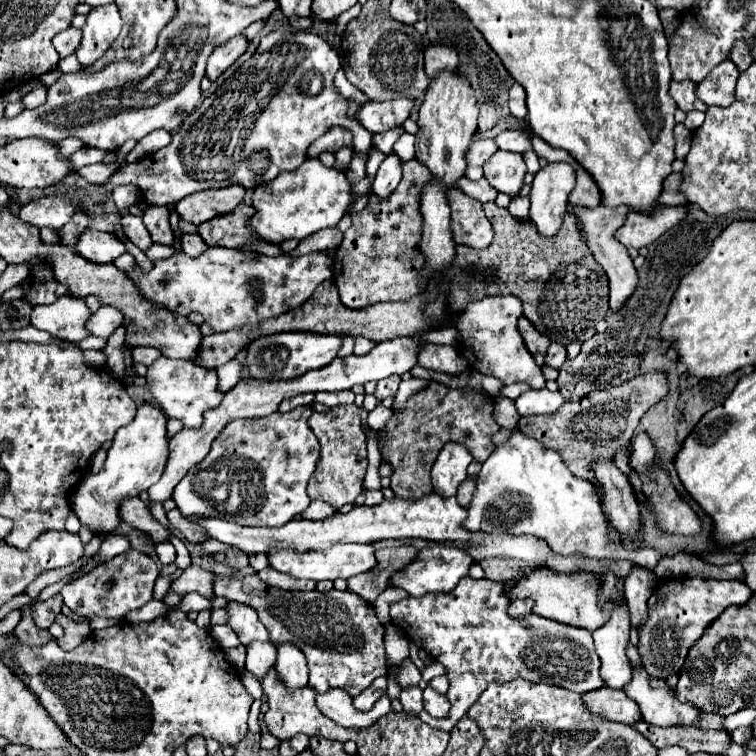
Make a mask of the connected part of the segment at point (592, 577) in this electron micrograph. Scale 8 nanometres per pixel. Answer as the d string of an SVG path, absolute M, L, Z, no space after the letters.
M539 569L531 575L525 575L523 581L517 579L515 585L509 591L509 597L529 597L535 601L535 613L545 617L545 619L553 619L559 621L563 625L571 625L571 627L581 627L587 629L589 633L593 633L597 627L601 627L611 613L611 605L605 605L605 609L601 611L597 605L597 595L599 595L599 579L595 573L555 573L551 569Z

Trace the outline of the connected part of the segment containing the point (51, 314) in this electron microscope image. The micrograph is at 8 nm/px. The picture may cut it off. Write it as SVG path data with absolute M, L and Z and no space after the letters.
M59 297L51 305L37 305L33 307L31 325L51 333L53 337L79 343L81 339L89 337L85 323L91 317L83 299L77 297Z

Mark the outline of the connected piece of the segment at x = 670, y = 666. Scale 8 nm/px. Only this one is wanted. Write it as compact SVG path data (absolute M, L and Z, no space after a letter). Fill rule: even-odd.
M703 577L683 579L659 579L655 593L649 601L649 617L639 629L639 655L643 667L651 677L669 677L679 673L691 645L703 635L703 631L729 607L745 605L751 597L751 589L741 581L719 581Z

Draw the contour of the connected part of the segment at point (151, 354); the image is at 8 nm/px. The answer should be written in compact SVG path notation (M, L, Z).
M135 347L133 349L133 363L143 363L145 367L149 367L155 359L159 359L161 351L155 347Z

